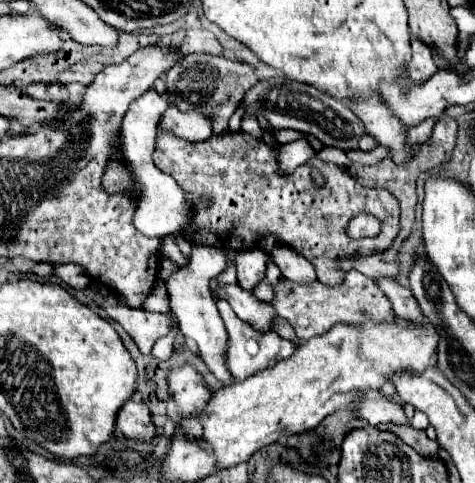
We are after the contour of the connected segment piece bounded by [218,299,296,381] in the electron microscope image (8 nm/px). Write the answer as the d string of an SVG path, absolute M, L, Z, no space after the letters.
M218 299L218 311L224 319L224 325L226 325L226 331L228 331L228 365L230 365L230 373L236 381L240 379L248 379L248 375L254 375L256 371L262 371L262 369L268 369L272 365L272 361L282 361L282 359L288 359L294 351L296 351L296 345L292 341L286 341L282 339L278 333L274 331L268 331L268 333L260 333L260 331L254 331L246 321L238 319L236 313L232 311L230 303L224 301L224 299Z

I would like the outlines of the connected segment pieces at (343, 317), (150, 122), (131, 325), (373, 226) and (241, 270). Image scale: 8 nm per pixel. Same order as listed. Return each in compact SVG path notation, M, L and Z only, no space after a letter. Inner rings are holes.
M350 271L346 275L346 281L338 287L328 287L328 285L322 285L320 281L314 281L308 285L298 285L288 279L282 279L282 283L274 287L274 293L276 293L276 301L272 305L274 305L276 313L294 327L296 335L302 341L328 333L328 329L332 329L336 323L362 325L366 321L376 321L376 323L378 321L380 323L396 321L396 315L392 311L388 297L384 295L384 291L380 291L376 281L360 275L358 271Z
M150 89L146 91L140 99L132 101L132 107L126 111L124 121L122 121L122 155L128 161L128 169L136 177L136 181L142 187L142 195L136 201L136 213L134 213L134 227L144 233L146 237L164 237L168 233L180 231L190 219L190 205L186 203L184 191L178 187L178 183L162 173L154 163L152 163L152 149L154 145L150 143L150 137L156 137L156 125L160 121L160 115L166 111L168 101L156 91Z
M88 285L88 297L102 307L116 323L124 327L124 331L134 339L138 349L142 353L150 353L156 339L164 337L170 331L168 315L166 313L148 313L142 309L132 309L124 303L124 299L118 299L118 295L108 295L108 299L100 299L96 291L92 291L92 285Z
M360 213L360 215L356 215L356 217L348 223L348 227L346 227L346 235L348 235L350 239L376 237L376 235L380 235L380 231L382 231L382 223L380 223L374 215L370 215L370 213Z
M260 247L240 251L236 255L236 275L238 275L238 287L244 287L244 291L252 291L266 275L268 265L268 253Z

